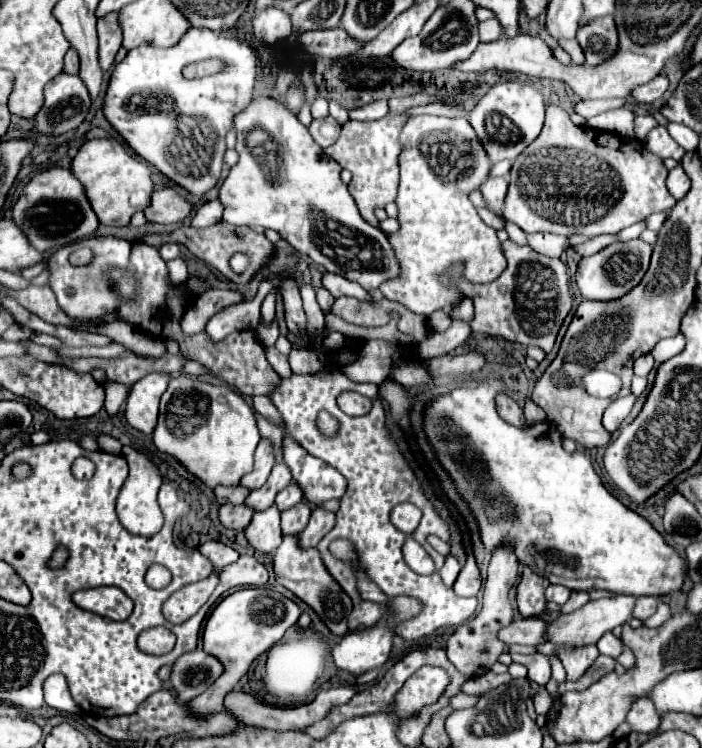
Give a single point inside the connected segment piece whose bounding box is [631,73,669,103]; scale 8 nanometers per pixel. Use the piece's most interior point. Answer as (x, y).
(654, 90)

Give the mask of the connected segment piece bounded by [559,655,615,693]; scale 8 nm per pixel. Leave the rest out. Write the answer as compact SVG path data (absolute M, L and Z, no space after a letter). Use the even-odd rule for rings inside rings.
M599 655L599 657L595 659L595 663L583 673L581 679L561 683L561 685L559 685L559 691L561 691L561 693L565 693L565 691L583 691L583 689L587 689L589 685L593 685L595 681L599 681L605 673L611 673L611 671L613 671L613 665L615 665L615 659L605 657L605 655Z

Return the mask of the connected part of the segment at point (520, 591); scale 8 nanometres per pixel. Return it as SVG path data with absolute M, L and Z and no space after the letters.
M525 567L521 581L517 585L517 609L523 617L533 617L545 611L545 597L543 591L549 585L545 577L539 577L537 573L531 573L531 569Z

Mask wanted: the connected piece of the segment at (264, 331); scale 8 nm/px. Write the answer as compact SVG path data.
M277 319L273 323L259 325L255 329L255 333L257 333L257 339L259 339L259 343L263 347L273 347L277 343L277 339L279 339L279 323L277 323Z

